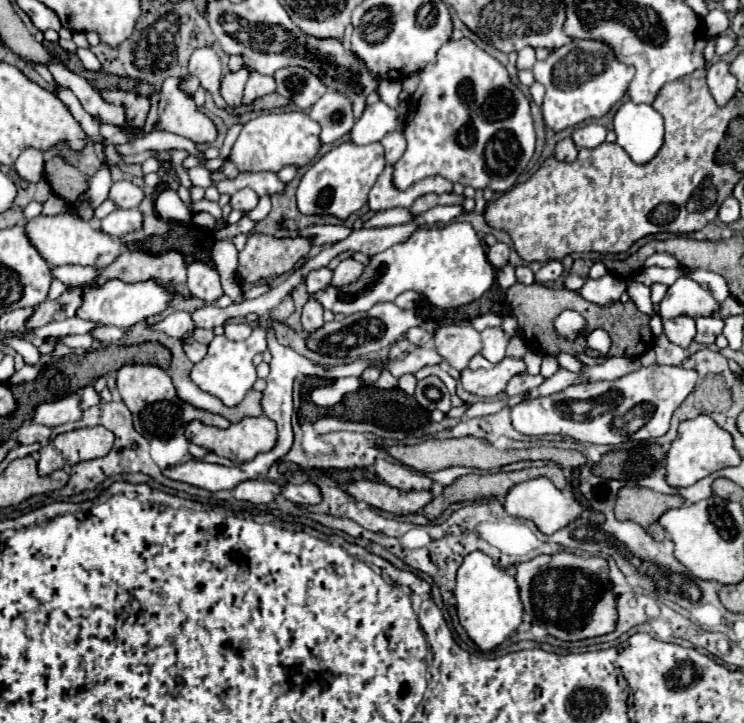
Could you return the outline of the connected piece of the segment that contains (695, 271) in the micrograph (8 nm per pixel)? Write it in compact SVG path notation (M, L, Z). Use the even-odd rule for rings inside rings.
M688 268L686 276L694 282L702 284L706 290L710 290L718 302L724 302L728 298L726 280L720 274L714 274L714 272L708 272L708 270L702 270L702 268Z

